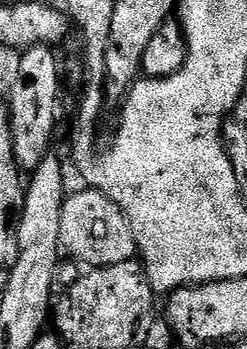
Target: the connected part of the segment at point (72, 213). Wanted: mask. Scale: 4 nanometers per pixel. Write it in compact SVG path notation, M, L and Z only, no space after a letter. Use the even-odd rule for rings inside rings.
M94 189L72 190L61 209L61 248L70 258L88 268L121 265L135 259L135 238L125 213L105 193Z

